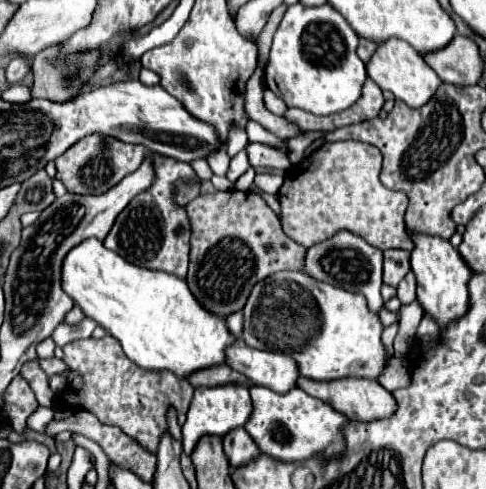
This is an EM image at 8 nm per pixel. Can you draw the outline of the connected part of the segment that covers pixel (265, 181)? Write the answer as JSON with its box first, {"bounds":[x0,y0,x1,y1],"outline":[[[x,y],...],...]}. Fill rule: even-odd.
{"bounds":[254,174,282,194],"outline":[[[256,174],[254,182],[268,194],[276,194],[282,186],[282,176],[280,174]]]}

